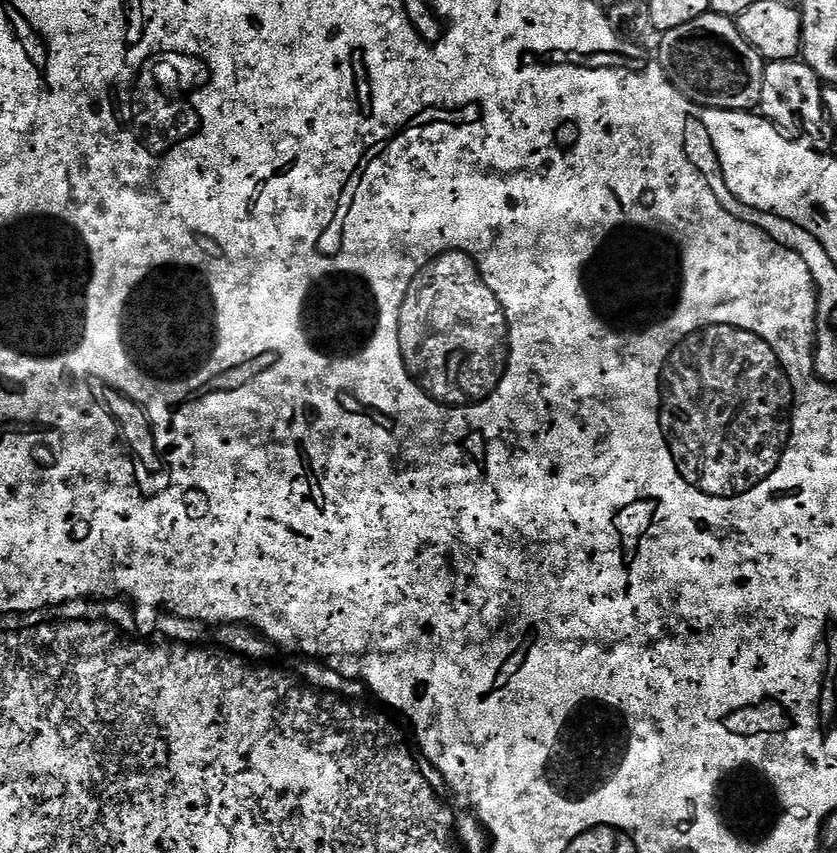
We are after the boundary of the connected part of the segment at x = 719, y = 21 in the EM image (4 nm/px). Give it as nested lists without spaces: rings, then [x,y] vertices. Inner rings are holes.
[[[712,11],[685,25],[663,33],[660,39],[660,69],[682,95],[704,108],[731,112],[755,109],[762,98],[765,59],[746,42],[734,20]]]

